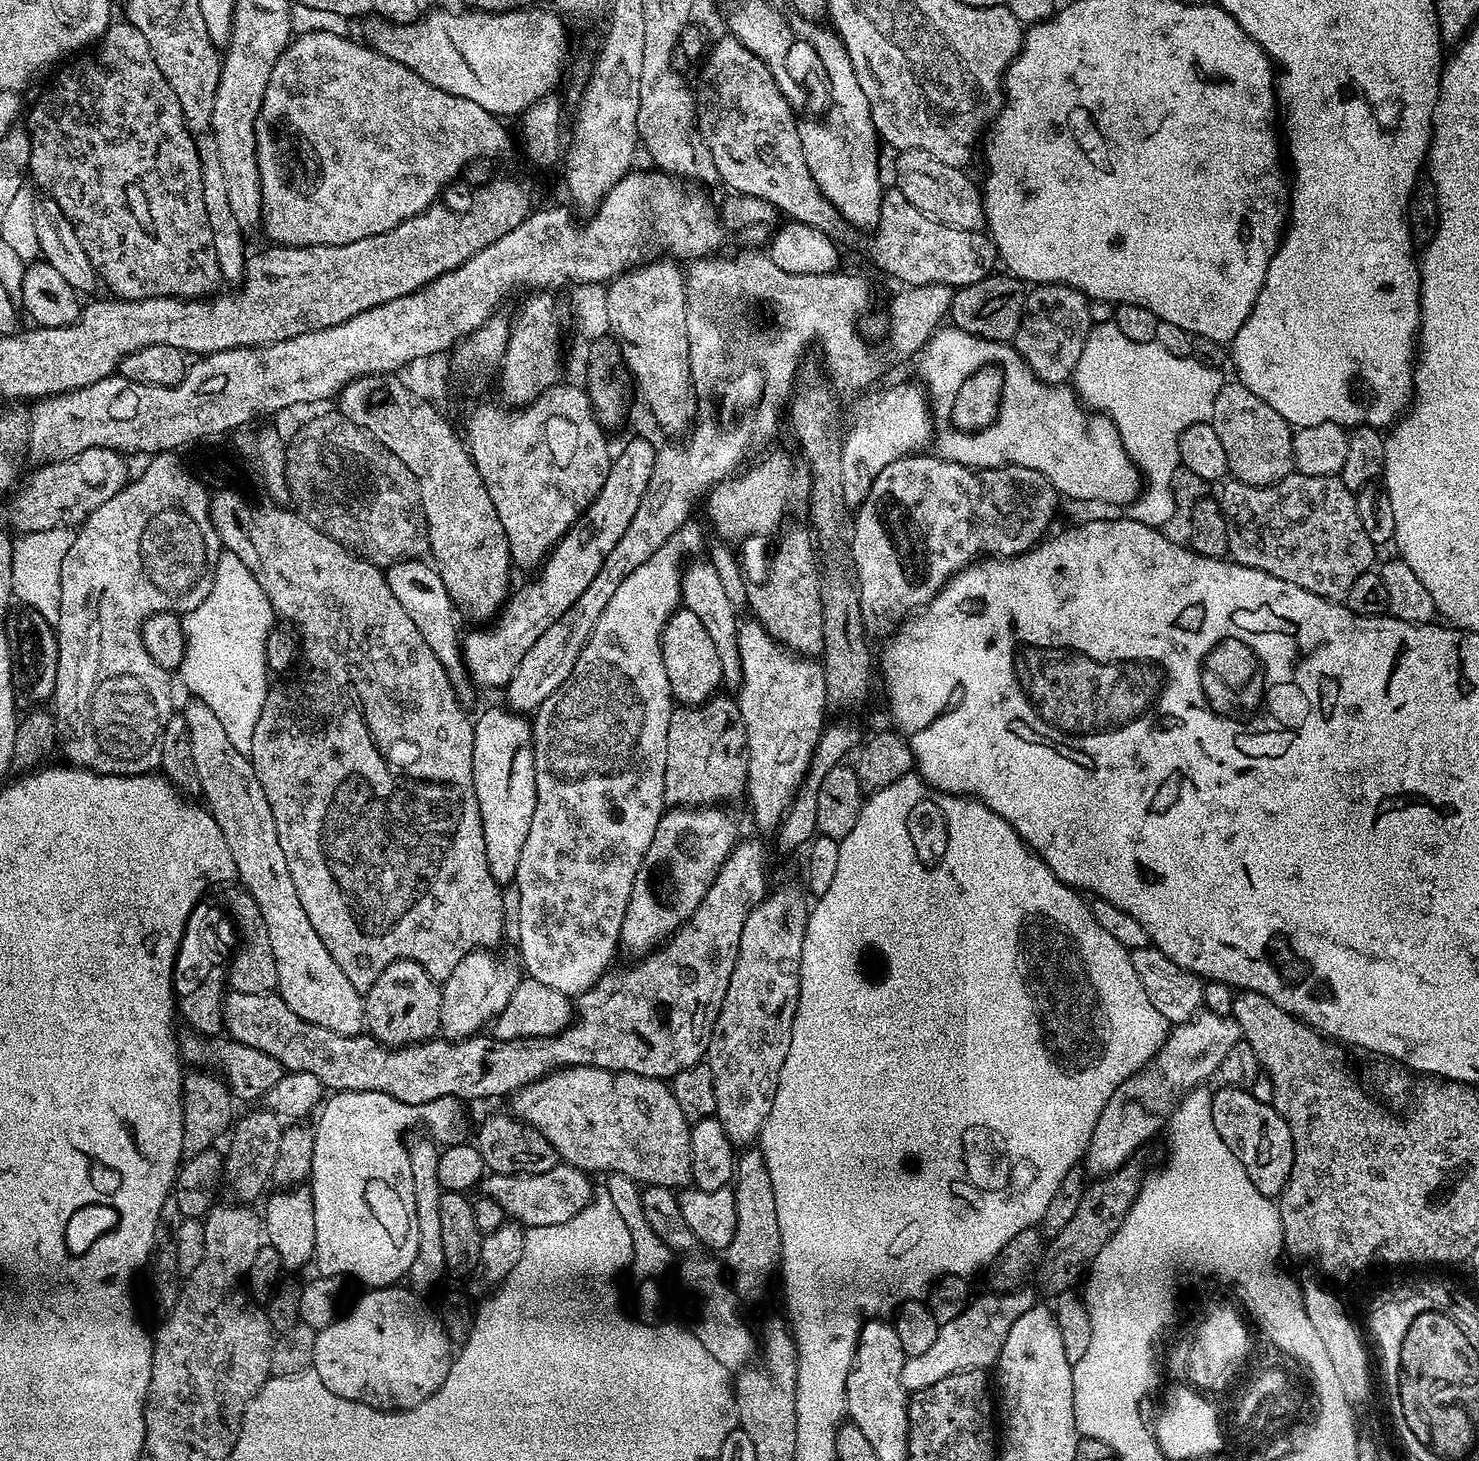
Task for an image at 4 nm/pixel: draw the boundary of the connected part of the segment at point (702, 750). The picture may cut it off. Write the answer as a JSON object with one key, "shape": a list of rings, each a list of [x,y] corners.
{"shape":[[[723,694],[711,696],[700,704],[673,707],[666,734],[666,782],[664,783],[664,803],[668,806],[720,806],[723,800],[732,800],[735,796],[743,797],[748,786],[748,726],[740,713],[739,703]]]}

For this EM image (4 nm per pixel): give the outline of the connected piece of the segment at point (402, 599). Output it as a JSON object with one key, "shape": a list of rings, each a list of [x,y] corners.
{"shape":[[[413,558],[387,565],[388,585],[394,598],[398,598],[398,602],[402,605],[402,610],[406,610],[414,626],[418,626],[418,634],[426,638],[426,646],[434,650],[434,658],[442,662],[442,666],[448,672],[456,697],[460,699],[461,704],[468,706],[471,705],[474,685],[464,666],[461,637],[459,635],[456,637],[457,617],[454,615],[454,605],[448,596],[446,586],[442,586],[442,578],[437,574],[435,567],[428,562],[423,564],[422,561],[423,559]]]}

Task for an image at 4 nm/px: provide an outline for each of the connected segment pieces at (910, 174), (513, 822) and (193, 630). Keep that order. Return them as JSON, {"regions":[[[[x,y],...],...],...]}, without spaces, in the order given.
{"regions":[[[[903,149],[897,156],[895,187],[915,209],[951,228],[979,232],[987,223],[983,193],[961,168],[948,166],[922,150]]],[[[488,708],[474,720],[474,790],[482,818],[482,834],[486,842],[486,862],[497,884],[507,886],[516,879],[522,846],[530,834],[536,809],[536,751],[532,748],[532,725],[521,713],[500,708]]],[[[227,550],[221,553],[220,557],[215,557],[210,572],[212,585],[209,583],[204,595],[199,597],[197,604],[200,605],[188,617],[183,617],[184,661],[178,669],[179,675],[184,675],[182,683],[189,693],[218,712],[220,704],[234,704],[234,698],[230,698],[232,688],[242,688],[244,680],[248,688],[260,684],[262,690],[269,689],[270,669],[262,658],[274,626],[272,607],[254,574],[242,566],[234,553]]]]}

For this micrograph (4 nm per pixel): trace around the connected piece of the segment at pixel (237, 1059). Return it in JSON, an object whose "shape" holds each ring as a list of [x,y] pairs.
{"shape":[[[184,1036],[178,1040],[180,1059],[185,1065],[196,1070],[218,1070],[218,1075],[228,1085],[229,1092],[237,1101],[259,1101],[284,1077],[286,1069],[276,1059],[262,1050],[254,1050],[254,1046],[246,1046],[242,1042],[221,1036]]]}

